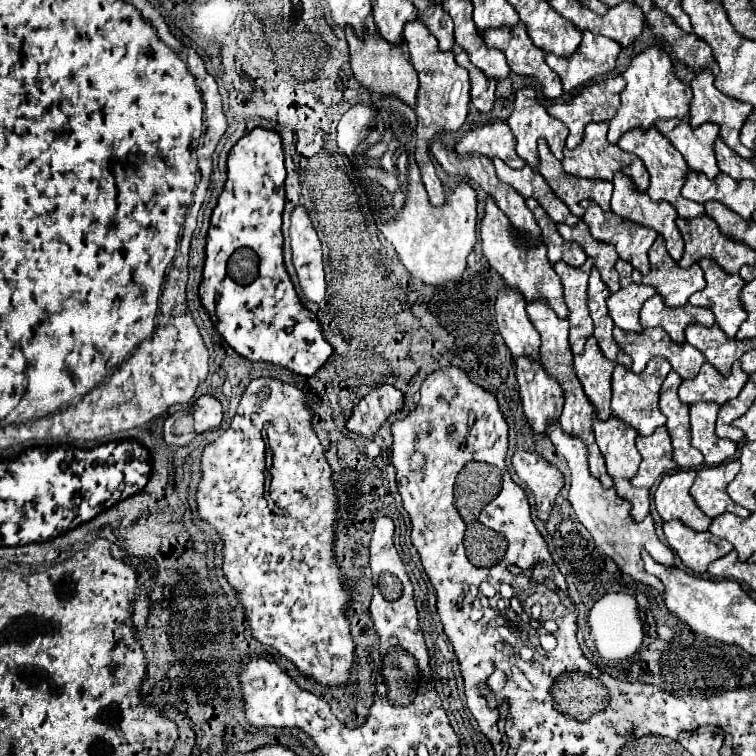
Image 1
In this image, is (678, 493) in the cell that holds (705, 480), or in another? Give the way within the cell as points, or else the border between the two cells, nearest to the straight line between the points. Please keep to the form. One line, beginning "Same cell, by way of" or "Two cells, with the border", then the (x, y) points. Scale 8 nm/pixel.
Two cells, with the border (696, 470), (697, 474), (690, 488), (690, 494), (698, 508), (706, 516), (713, 519)

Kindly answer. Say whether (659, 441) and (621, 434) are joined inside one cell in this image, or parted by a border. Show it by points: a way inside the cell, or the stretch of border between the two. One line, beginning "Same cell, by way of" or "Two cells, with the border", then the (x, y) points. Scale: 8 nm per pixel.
Two cells, with the border (639, 435), (636, 438), (636, 446), (642, 461), (636, 475), (631, 477), (631, 483), (635, 487), (649, 489)

